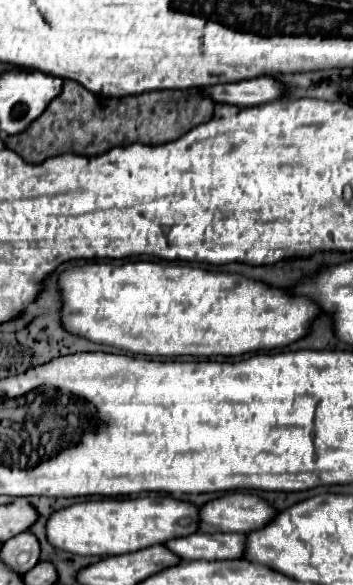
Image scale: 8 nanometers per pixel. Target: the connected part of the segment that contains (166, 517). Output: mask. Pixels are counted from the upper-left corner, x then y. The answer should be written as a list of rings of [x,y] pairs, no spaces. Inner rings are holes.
[[[139,493],[127,499],[83,501],[51,515],[51,519],[47,521],[47,539],[57,549],[65,549],[69,553],[111,557],[133,553],[151,545],[163,545],[171,539],[187,537],[193,533],[193,529],[183,527],[181,519],[197,515],[197,505],[161,493]]]

